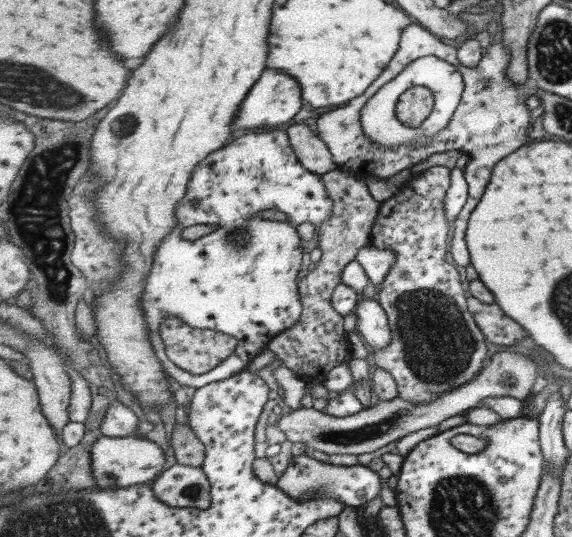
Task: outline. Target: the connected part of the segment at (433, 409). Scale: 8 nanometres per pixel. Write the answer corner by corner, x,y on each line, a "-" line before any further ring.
497,350
490,359
486,359
478,377
457,389
451,389
451,392
441,394
435,402
413,404
397,397
391,401
379,401
377,405
371,406
371,409
364,409
350,417
331,417
317,409
303,408
281,417
278,427
291,442
303,442
308,448
324,454
373,453
395,439
400,440
421,429
437,427
449,417
466,415
489,397
515,397
521,401
532,398
531,388
535,385
539,372
537,364
531,359
508,350

